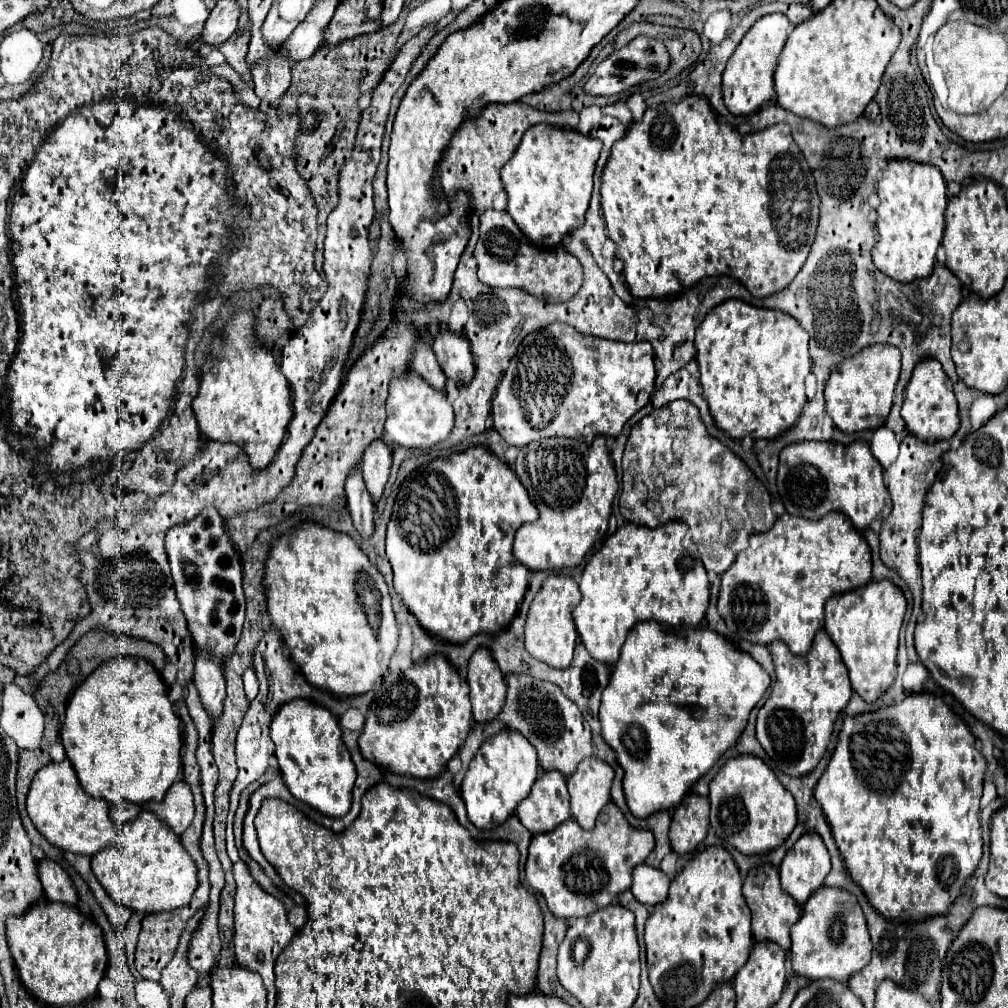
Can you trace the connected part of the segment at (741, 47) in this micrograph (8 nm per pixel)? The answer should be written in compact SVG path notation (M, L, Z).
M766 14L752 24L752 28L744 34L742 42L734 50L732 58L726 64L724 80L722 80L722 96L726 108L736 116L748 116L756 112L764 102L774 100L774 70L778 64L778 56L788 40L790 22L784 14Z

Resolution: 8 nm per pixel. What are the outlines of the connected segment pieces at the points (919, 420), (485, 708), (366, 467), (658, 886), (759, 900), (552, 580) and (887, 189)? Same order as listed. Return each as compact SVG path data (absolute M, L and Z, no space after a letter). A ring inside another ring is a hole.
M922 360L908 382L902 406L902 418L906 422L906 430L920 440L948 440L960 426L958 404L952 392L952 382L946 372L938 364L938 360Z
M478 648L472 654L472 660L468 662L466 680L470 684L470 702L474 720L478 724L492 722L504 706L506 680L486 648Z
M374 440L360 462L360 470L364 476L366 490L372 498L372 504L378 504L378 500L384 494L384 486L390 476L390 464L392 464L392 452L382 440Z
M640 864L634 868L632 894L644 906L656 906L664 902L668 898L668 886L670 878L660 868L648 864Z
M760 864L754 868L748 878L744 880L744 896L748 902L748 908L752 910L752 934L756 940L772 940L782 950L790 950L790 926L798 922L800 918L800 906L796 900L792 900L786 892L780 888L780 876L778 870L770 864Z
M550 576L530 604L526 620L526 650L532 658L552 668L568 668L572 662L578 632L574 628L572 610L580 602L580 590L570 576Z
M890 160L878 182L880 204L876 208L878 240L872 248L876 268L898 282L914 282L928 278L936 262L936 248L944 232L944 212L948 204L946 182L932 164L916 164L908 160Z

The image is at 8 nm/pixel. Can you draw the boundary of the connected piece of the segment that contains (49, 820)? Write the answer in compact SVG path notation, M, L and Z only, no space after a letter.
M70 760L50 762L44 768L40 768L32 780L26 804L34 826L52 846L74 854L92 856L104 850L106 846L118 842L120 826L112 822L108 802L96 800L82 790Z

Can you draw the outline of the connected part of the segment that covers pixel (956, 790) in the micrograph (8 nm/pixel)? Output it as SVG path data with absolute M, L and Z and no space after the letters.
M930 692L908 696L902 702L892 704L892 706L884 706L876 712L858 714L852 718L846 716L844 728L838 736L836 750L830 758L826 772L822 774L822 778L818 780L818 784L814 788L814 796L820 802L826 822L832 828L832 836L834 836L836 846L844 858L850 878L864 890L868 902L872 904L872 908L878 914L882 914L888 920L896 920L896 918L898 920L924 920L928 916L948 914L948 908L958 898L966 878L972 876L972 872L976 870L976 866L982 858L984 842L982 842L982 830L980 830L980 820L978 820L978 812L980 812L978 804L980 804L980 796L982 796L984 770L986 770L986 762L984 762L984 756L976 750L976 738L970 734L966 724L950 712L950 708L942 702L942 698L936 698Z

